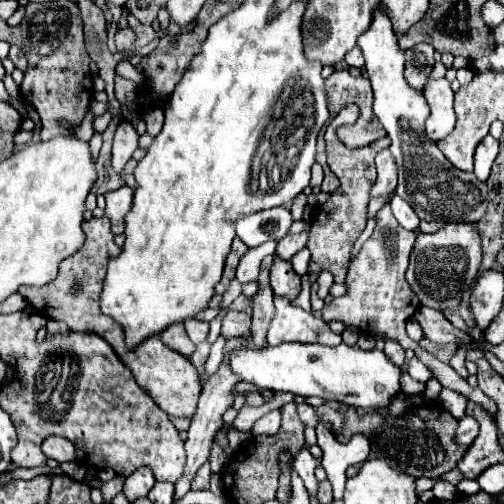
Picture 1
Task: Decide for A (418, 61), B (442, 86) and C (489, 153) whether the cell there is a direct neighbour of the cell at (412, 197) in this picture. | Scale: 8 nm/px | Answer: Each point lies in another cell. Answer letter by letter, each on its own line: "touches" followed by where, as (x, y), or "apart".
A: touches (403, 75)
B: touches (427, 117)
C: touches (477, 177)

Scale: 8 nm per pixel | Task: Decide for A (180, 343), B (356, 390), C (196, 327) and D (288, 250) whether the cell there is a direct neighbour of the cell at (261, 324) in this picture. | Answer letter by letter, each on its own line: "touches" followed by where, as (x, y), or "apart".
A: apart
B: touches (257, 348)
C: apart
D: apart

